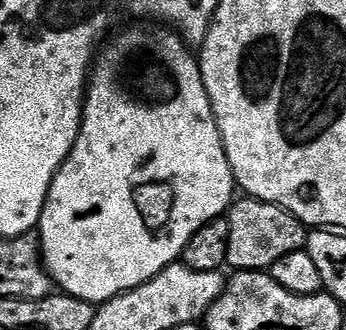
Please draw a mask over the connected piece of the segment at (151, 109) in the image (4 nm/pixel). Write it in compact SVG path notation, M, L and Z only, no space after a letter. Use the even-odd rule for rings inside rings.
M152 23L145 24L145 26L145 29L122 30L108 46L105 44L97 52L90 70L88 91L84 98L84 118L80 124L80 134L70 155L62 163L62 167L50 183L50 191L46 195L46 203L40 216L38 236L44 268L52 276L53 282L59 288L60 285L64 288L61 290L67 296L77 297L83 301L93 303L109 301L154 279L154 275L162 272L167 265L177 264L181 260L186 243L190 243L192 236L206 223L225 216L234 200L232 168L216 126L212 104L206 95L197 54L193 52L179 32L168 27L157 27Z

